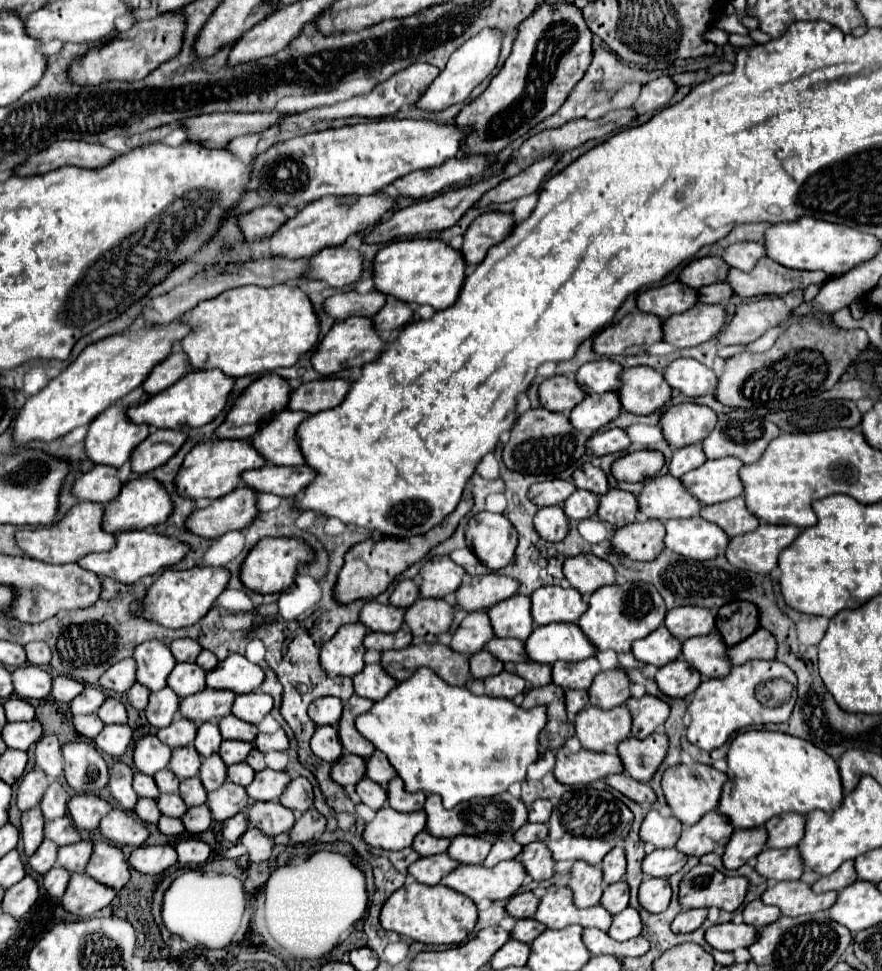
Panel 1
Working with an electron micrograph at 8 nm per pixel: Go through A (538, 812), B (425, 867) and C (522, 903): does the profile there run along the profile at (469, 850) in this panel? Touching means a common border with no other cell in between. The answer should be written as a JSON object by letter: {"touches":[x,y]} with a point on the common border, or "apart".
{"A":"apart","B":{"touches":[452,858]},"C":"apart"}

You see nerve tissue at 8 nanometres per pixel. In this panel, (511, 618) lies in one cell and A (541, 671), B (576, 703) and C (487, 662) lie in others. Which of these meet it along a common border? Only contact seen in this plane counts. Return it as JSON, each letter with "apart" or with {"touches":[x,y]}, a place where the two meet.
{"A":"apart","B":"apart","C":"apart"}

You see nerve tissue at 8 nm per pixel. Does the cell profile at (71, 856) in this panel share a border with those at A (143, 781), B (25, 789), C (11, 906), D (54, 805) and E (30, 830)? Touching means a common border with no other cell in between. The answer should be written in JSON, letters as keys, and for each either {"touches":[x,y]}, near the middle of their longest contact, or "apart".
{"A":"apart","B":"apart","C":"apart","D":"apart","E":"apart"}

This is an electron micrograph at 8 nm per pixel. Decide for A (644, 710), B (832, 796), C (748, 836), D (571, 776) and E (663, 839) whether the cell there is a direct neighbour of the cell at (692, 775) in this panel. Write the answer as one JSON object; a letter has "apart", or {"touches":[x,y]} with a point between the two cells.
{"A":"apart","B":{"touches":[722,790]},"C":"apart","D":"apart","E":{"touches":[676,818]}}

